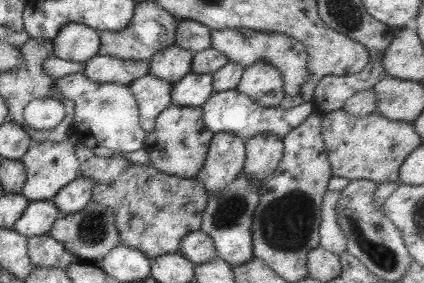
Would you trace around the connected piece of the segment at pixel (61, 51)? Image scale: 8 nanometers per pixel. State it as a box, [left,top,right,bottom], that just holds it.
[51,22,99,63]

